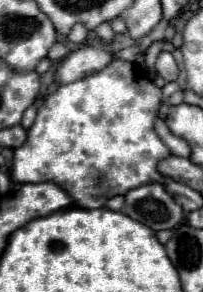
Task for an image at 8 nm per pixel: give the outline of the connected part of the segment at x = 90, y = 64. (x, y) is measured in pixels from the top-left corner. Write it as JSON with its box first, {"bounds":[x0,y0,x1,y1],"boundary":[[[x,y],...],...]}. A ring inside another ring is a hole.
{"bounds":[53,47,111,85],"boundary":[[[85,47],[85,49],[75,49],[71,51],[57,67],[53,81],[57,85],[67,85],[71,81],[77,81],[81,77],[87,77],[91,73],[101,71],[103,67],[109,65],[111,53],[107,53],[103,47]]]}

